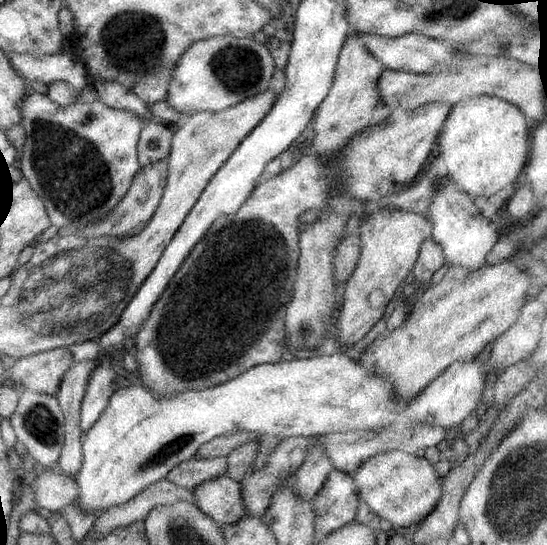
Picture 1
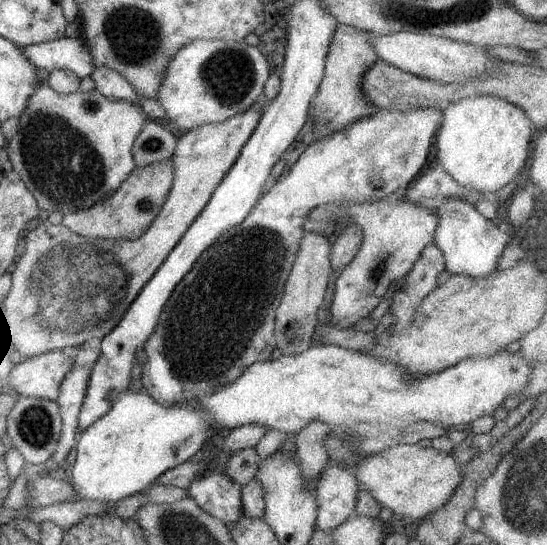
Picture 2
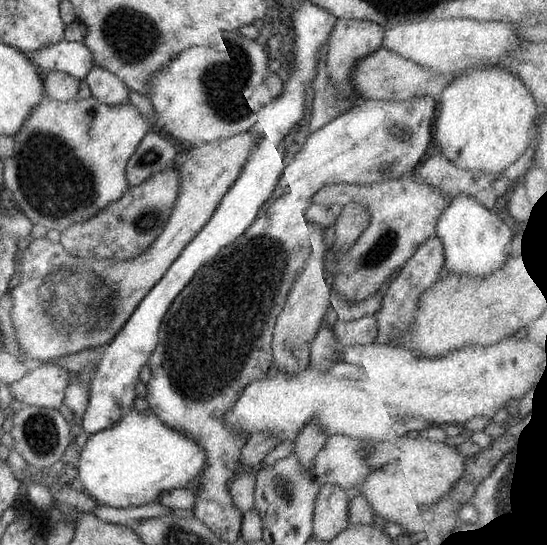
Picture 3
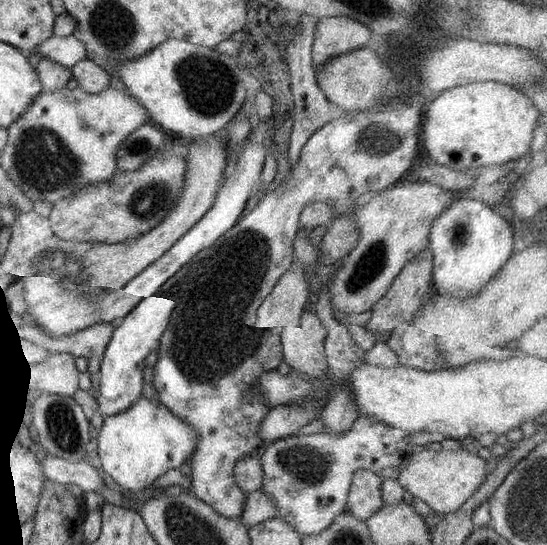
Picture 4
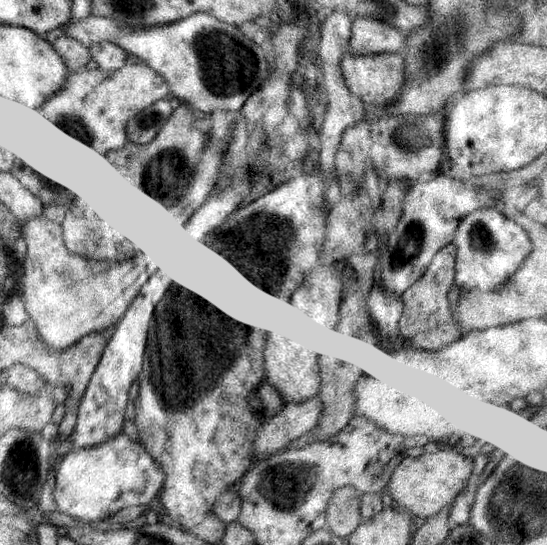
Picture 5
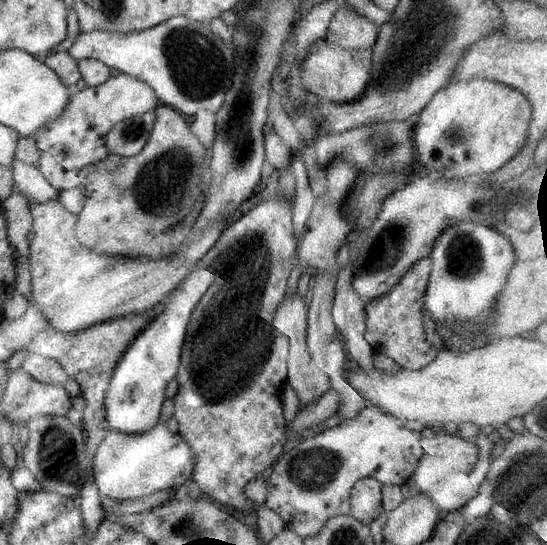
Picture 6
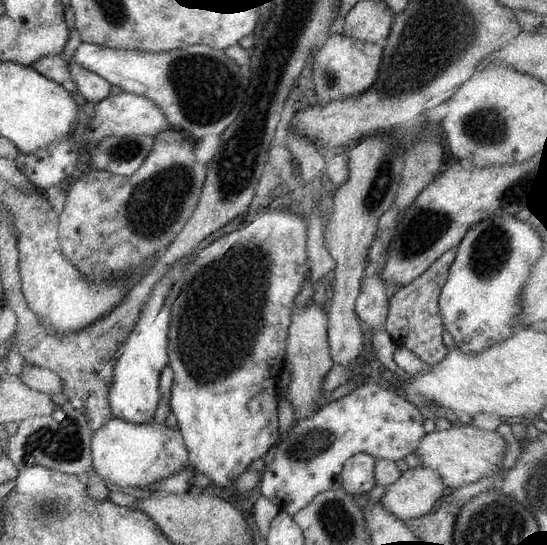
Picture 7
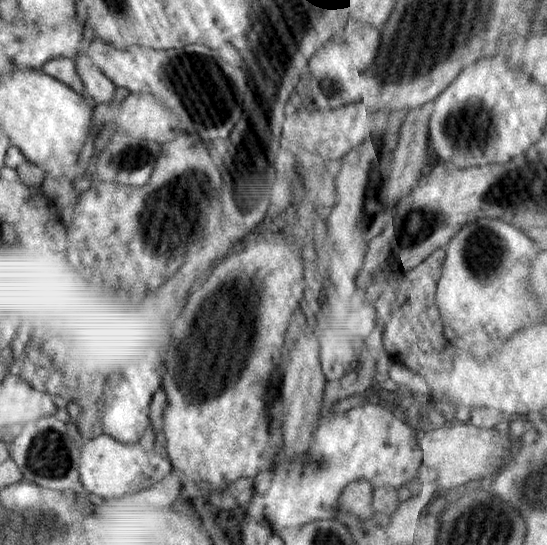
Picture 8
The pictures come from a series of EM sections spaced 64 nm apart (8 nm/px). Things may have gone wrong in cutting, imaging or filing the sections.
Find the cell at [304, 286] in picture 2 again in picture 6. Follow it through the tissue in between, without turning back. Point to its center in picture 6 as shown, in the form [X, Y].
[307, 375]

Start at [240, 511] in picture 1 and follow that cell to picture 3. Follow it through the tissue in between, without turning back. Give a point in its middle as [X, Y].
[218, 333]

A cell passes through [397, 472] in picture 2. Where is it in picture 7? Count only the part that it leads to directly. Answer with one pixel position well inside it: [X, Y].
[460, 454]

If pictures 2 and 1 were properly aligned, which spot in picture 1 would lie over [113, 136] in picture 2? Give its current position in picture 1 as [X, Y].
[117, 139]

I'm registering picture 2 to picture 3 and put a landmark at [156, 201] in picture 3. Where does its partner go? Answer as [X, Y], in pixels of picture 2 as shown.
[159, 183]

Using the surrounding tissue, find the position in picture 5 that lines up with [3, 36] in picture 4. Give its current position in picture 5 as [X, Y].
[18, 20]

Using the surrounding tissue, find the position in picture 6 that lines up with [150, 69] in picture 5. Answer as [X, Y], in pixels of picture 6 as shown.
[133, 81]

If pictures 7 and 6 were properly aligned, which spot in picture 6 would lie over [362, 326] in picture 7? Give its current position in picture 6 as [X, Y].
[340, 334]

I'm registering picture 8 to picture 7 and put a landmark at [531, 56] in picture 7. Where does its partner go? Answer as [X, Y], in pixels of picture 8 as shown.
[522, 54]

